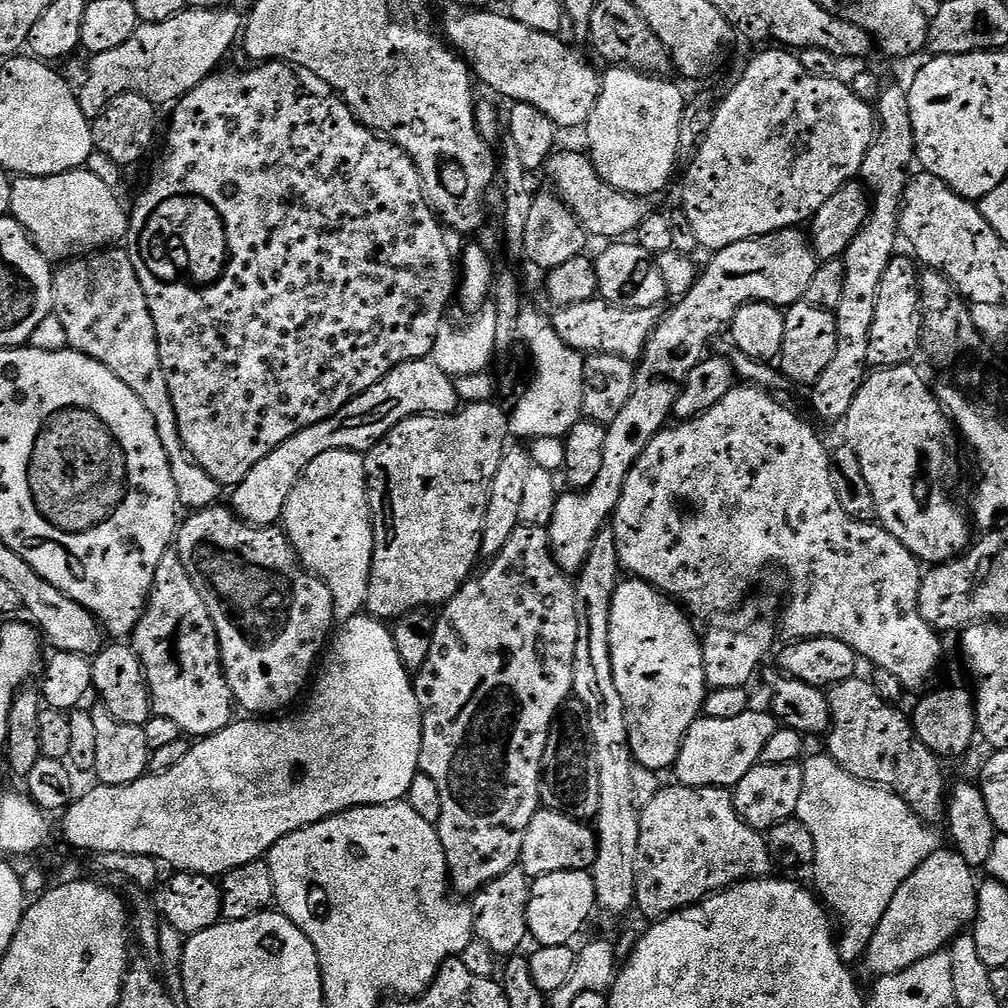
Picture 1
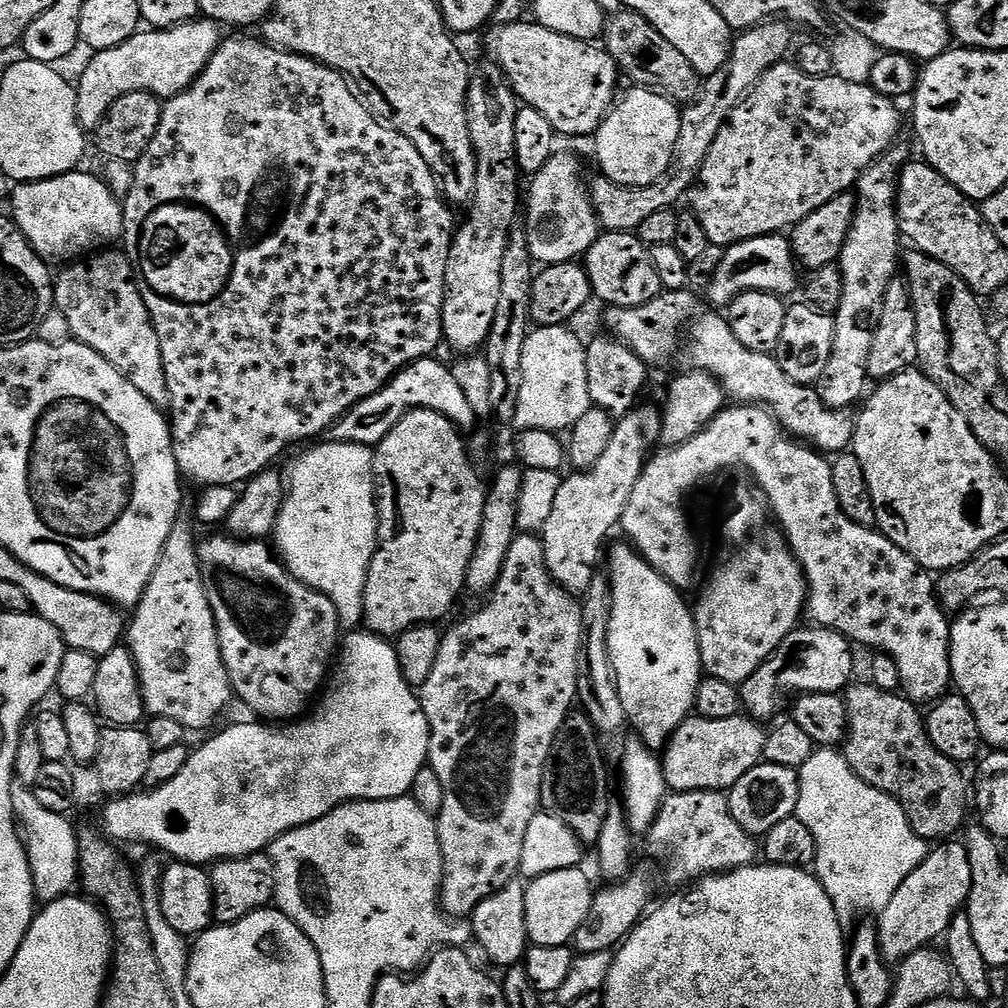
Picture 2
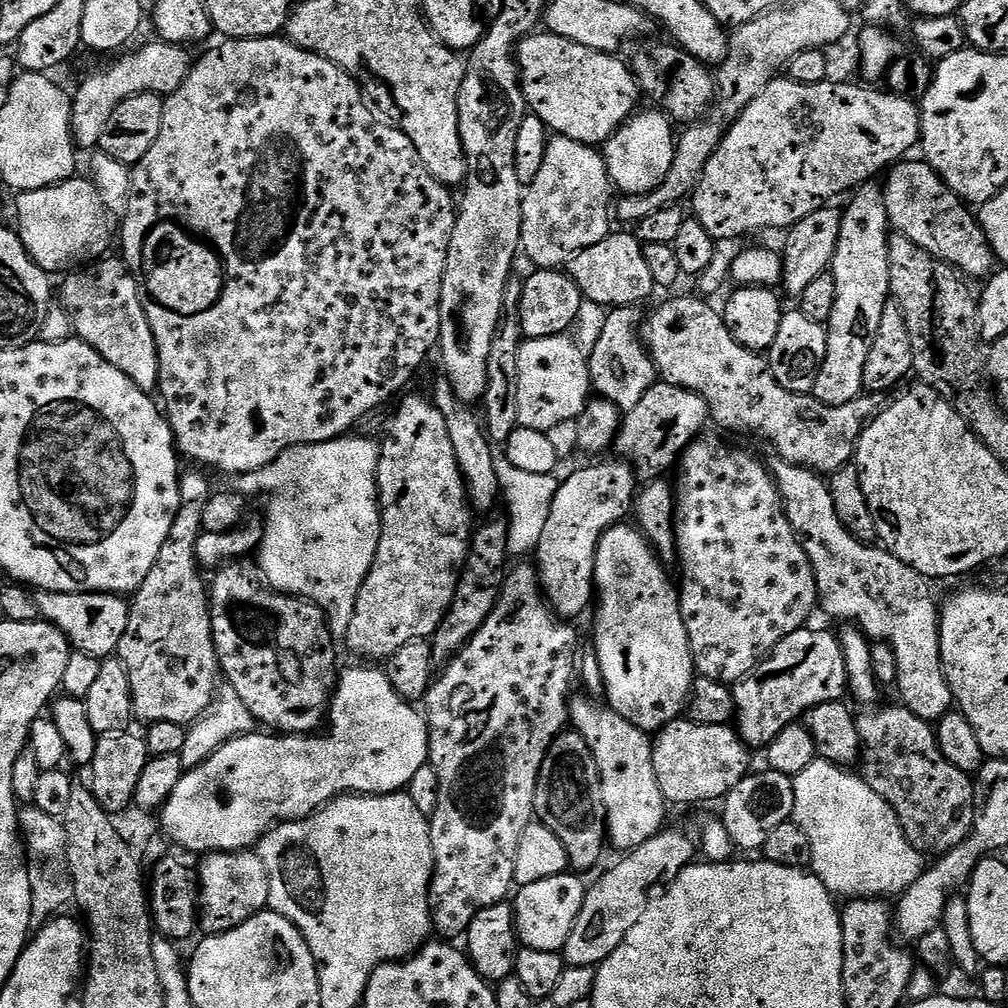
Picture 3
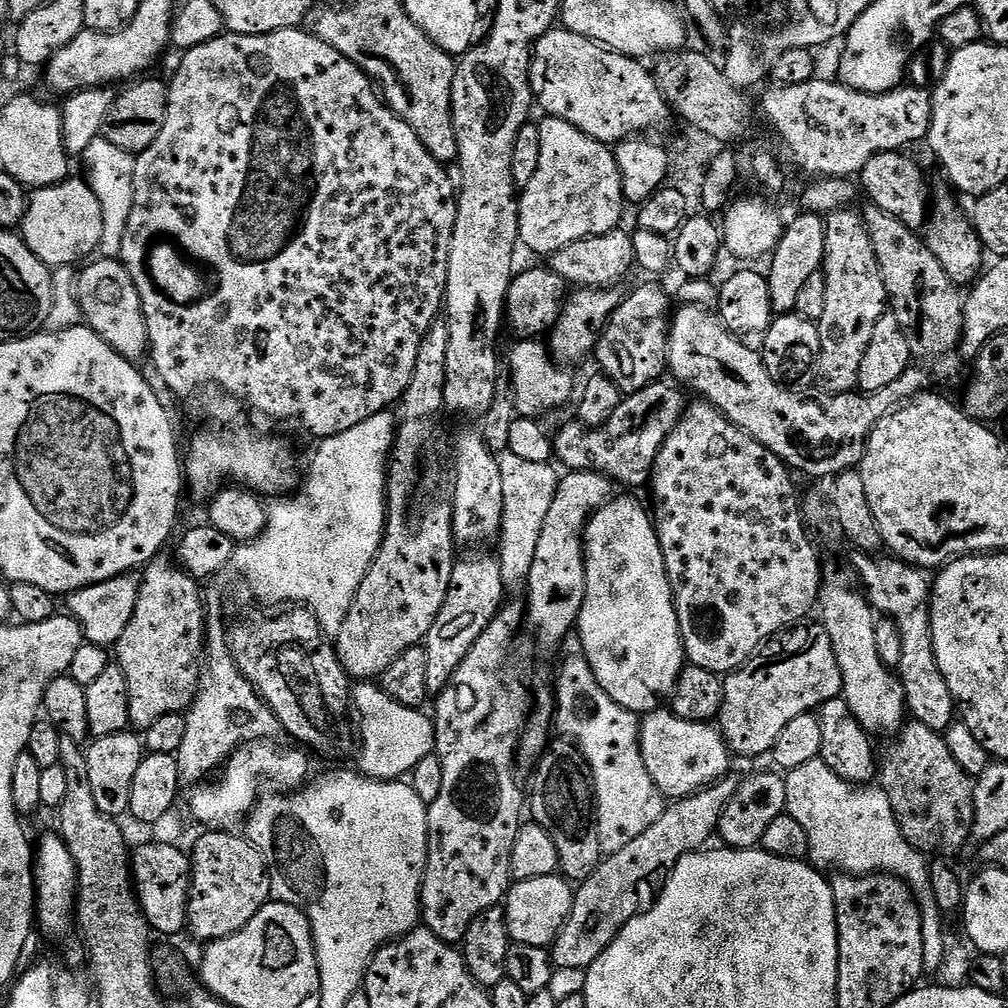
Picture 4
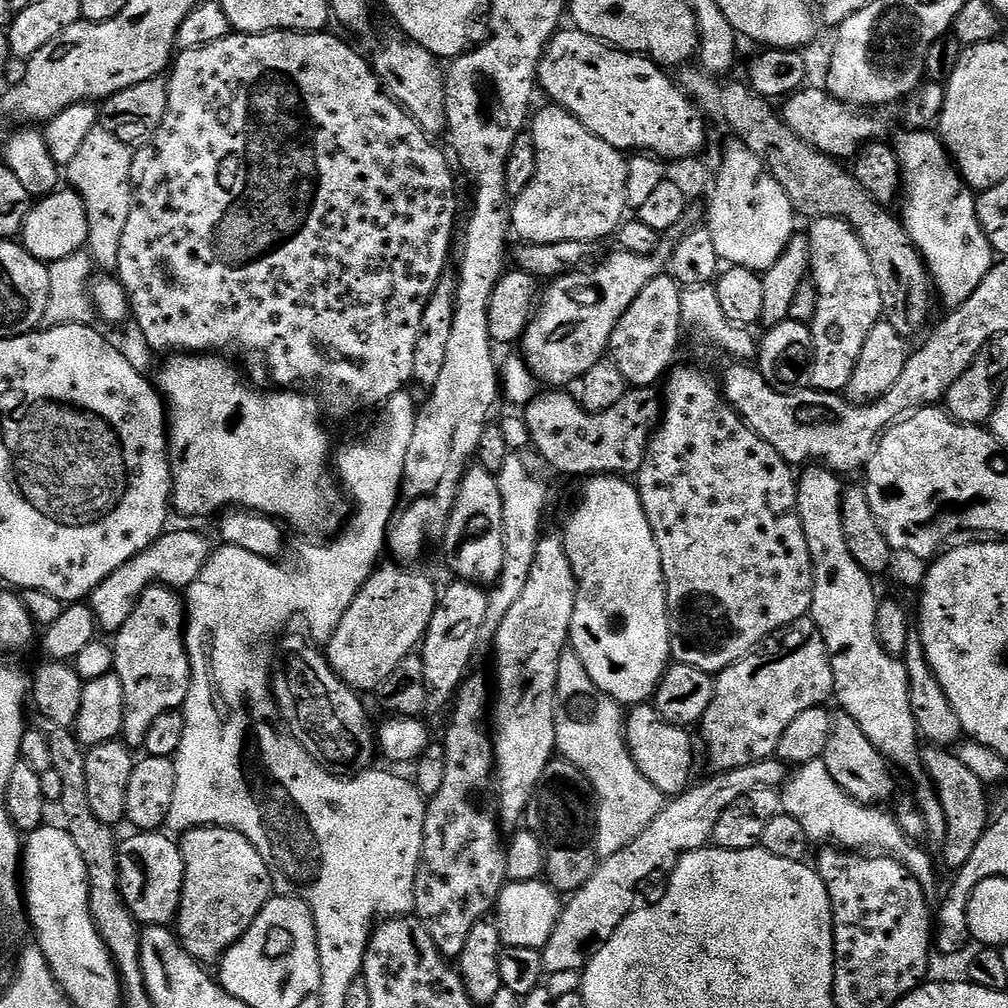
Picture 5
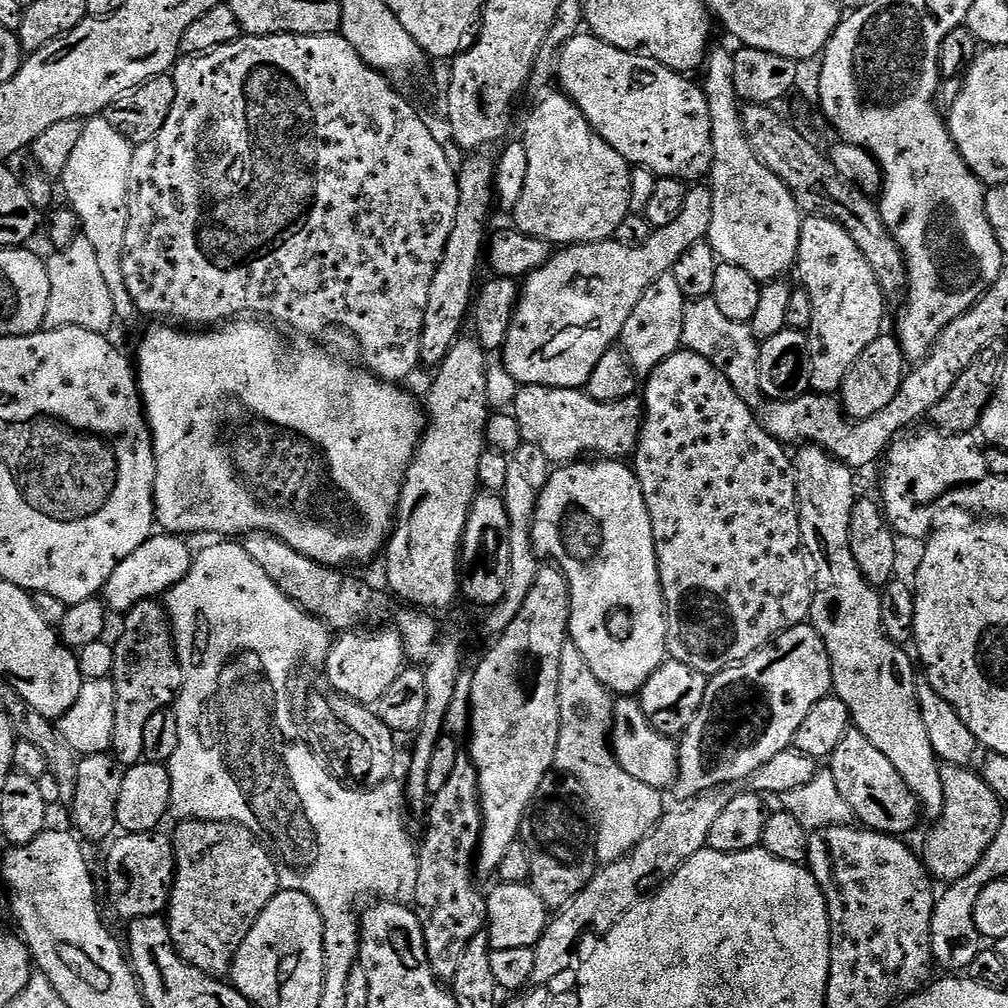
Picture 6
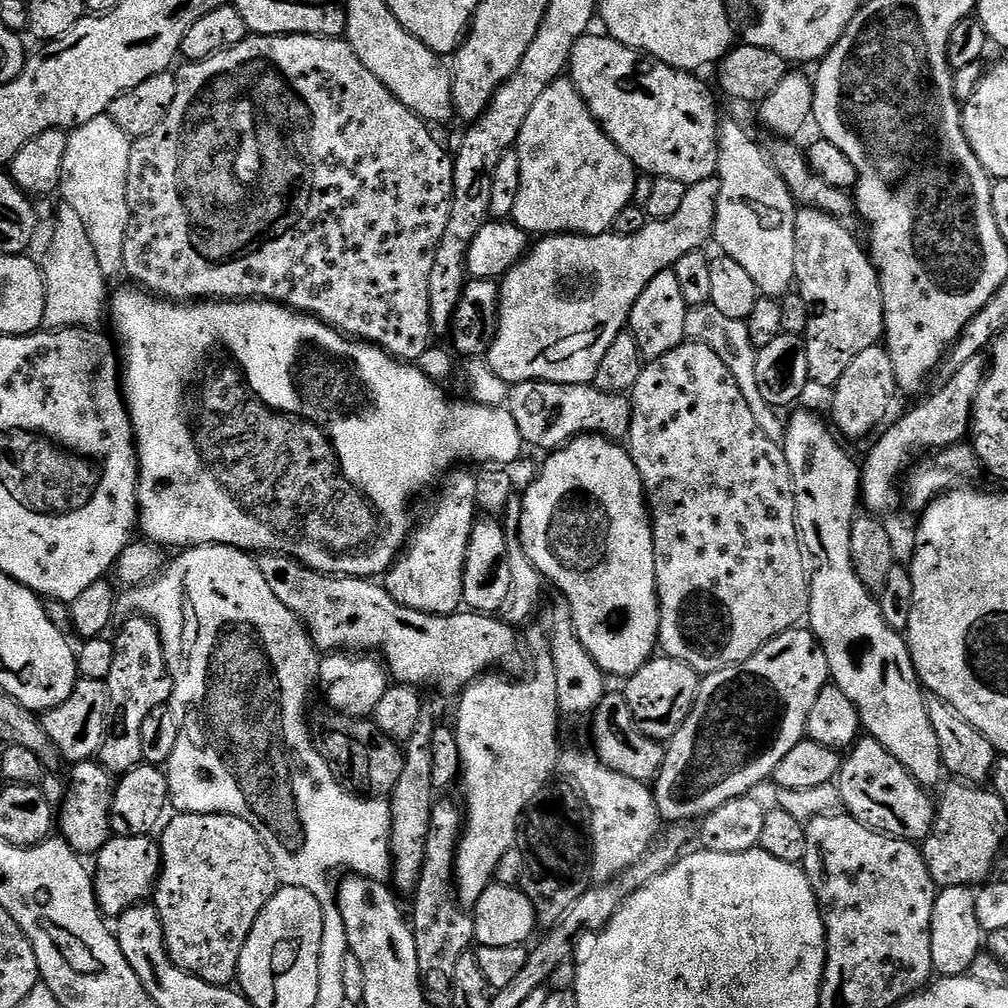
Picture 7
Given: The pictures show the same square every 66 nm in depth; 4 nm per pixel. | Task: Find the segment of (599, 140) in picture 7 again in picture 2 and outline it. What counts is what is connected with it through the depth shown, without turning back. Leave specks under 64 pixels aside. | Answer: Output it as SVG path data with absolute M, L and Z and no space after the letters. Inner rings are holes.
M557 150L552 155L550 162L542 166L535 176L531 177L529 186L526 188L526 216L528 212L528 249L533 261L537 265L547 266L550 264L570 264L579 261L585 252L594 246L594 242L602 234L600 220L596 217L596 207L592 204L592 194L589 181L584 181L584 168L580 160L572 152Z

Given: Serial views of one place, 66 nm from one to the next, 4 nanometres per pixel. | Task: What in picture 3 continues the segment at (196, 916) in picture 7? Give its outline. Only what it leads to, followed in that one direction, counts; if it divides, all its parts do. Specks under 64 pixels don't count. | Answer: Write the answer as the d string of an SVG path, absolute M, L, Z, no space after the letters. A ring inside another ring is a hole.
M252 850L207 853L200 860L200 915L205 933L234 930L268 908L270 874L264 859Z

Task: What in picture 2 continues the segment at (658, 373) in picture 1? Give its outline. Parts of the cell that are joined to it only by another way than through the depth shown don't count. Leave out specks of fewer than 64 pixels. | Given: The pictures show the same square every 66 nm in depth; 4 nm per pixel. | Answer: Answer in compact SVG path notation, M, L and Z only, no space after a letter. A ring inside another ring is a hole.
M773 234L744 240L723 249L724 257L716 268L716 277L708 284L709 305L727 306L743 292L775 292L785 294L796 288L798 261L792 254L792 242L787 235ZM643 404L616 420L614 438L610 438L610 446L606 446L602 458L598 458L598 462L594 462L592 468L573 471L571 473L573 476L565 475L558 486L558 494L554 497L554 510L550 510L550 518L546 518L542 539L546 566L550 574L571 596L580 598L586 590L590 590L590 582L598 574L596 566L599 562L601 565L602 553L609 543L608 535L614 530L617 531L622 514L626 510L626 502L630 502L630 494L634 494L634 482L638 482L650 453L657 447L655 444L660 440L661 409L657 405L655 408L652 404Z

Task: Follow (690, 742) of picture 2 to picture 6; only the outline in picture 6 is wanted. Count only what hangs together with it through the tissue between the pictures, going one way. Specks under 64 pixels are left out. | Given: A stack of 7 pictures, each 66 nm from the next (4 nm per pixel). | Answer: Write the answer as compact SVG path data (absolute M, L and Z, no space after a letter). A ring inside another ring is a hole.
M620 696L612 706L612 735L610 737L612 755L626 770L626 774L634 774L638 782L646 782L646 786L661 790L671 789L676 782L676 770L680 749L677 741L664 736L646 718L639 699L632 696Z

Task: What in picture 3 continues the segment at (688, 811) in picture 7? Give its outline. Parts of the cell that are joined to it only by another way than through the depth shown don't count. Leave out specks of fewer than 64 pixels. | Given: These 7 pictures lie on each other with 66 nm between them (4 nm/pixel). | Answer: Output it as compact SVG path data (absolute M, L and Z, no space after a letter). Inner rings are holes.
M812 627L799 628L782 638L743 680L736 681L732 688L736 703L734 724L745 744L767 746L786 726L797 723L814 706L827 700L845 699L848 671L839 635Z

